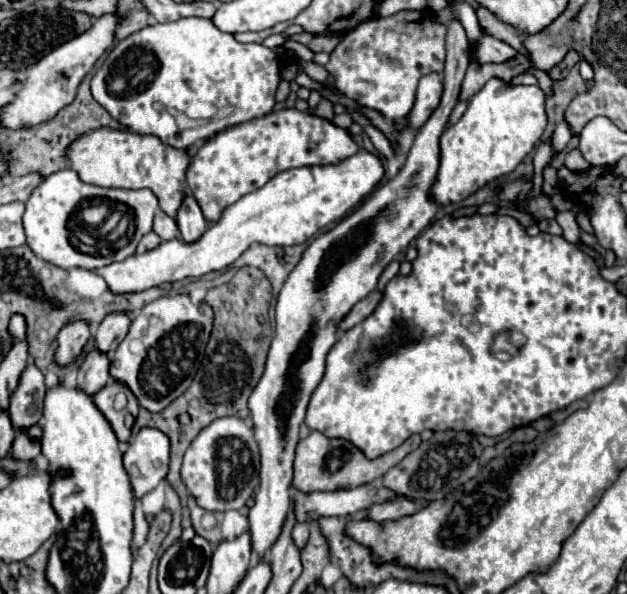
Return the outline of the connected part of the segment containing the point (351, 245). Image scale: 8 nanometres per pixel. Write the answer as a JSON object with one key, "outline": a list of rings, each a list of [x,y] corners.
{"outline":[[[460,22],[448,24],[446,50],[448,58],[442,74],[444,92],[440,106],[418,130],[398,176],[374,190],[332,230],[314,238],[280,290],[276,304],[276,334],[268,352],[264,374],[248,402],[250,418],[254,424],[254,438],[262,456],[260,490],[254,496],[254,504],[248,514],[252,550],[258,560],[266,558],[266,552],[280,536],[280,526],[284,526],[284,518],[290,510],[288,492],[292,482],[294,450],[300,440],[298,430],[304,422],[312,390],[316,390],[324,376],[326,354],[338,340],[336,324],[360,298],[366,298],[376,288],[382,270],[396,258],[396,254],[406,250],[406,246],[430,224],[438,210],[438,204],[428,198],[428,190],[434,184],[438,172],[438,140],[452,108],[458,102],[460,84],[470,64],[468,38]]]}

